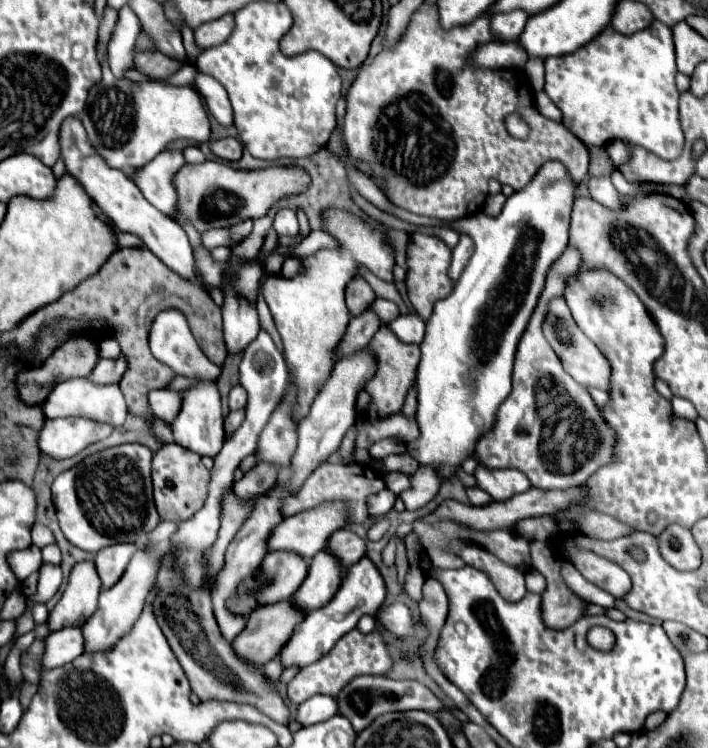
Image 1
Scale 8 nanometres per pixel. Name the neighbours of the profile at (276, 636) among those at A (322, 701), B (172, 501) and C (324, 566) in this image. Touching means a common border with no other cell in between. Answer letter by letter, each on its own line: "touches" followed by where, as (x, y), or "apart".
A: apart
B: apart
C: touches (297, 607)

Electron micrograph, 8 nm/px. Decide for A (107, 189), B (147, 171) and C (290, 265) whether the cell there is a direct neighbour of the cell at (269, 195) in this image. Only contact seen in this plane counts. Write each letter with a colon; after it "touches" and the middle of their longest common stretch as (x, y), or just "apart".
A: touches (175, 220)
B: touches (174, 186)
C: apart

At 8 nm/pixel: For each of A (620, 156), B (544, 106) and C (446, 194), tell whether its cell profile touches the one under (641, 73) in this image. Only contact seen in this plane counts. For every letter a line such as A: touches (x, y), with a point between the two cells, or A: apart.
A: touches (613, 140)
B: touches (554, 103)
C: touches (573, 134)

